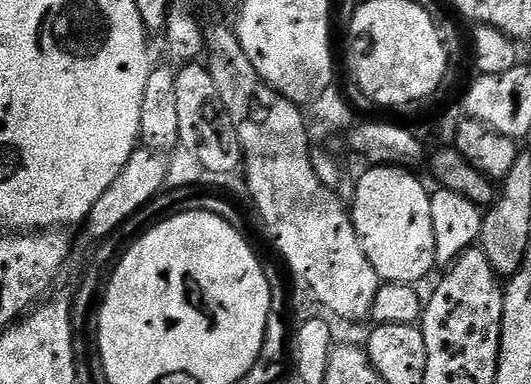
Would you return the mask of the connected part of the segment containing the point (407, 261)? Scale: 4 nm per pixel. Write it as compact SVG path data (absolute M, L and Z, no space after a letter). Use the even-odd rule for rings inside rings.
M373 165L365 174L356 178L357 190L351 204L353 226L357 232L359 243L363 247L363 255L375 267L377 276L382 282L403 283L413 285L421 281L437 265L435 255L435 227L431 223L430 190L417 177L412 177L410 170L395 165Z

